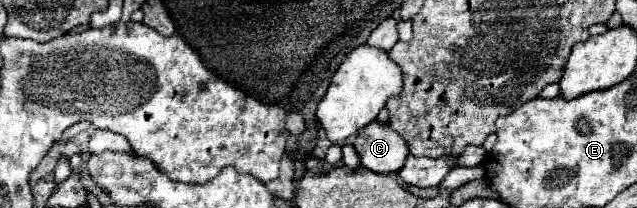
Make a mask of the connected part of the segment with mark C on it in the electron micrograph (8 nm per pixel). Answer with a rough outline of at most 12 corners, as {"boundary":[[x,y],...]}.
{"boundary":[[377,120],[357,134],[361,166],[397,172],[409,154],[405,140]]}

